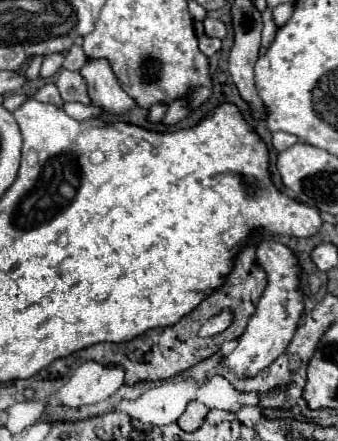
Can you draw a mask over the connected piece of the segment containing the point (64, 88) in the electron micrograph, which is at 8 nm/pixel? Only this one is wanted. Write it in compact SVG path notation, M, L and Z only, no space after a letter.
M61 69L59 77L57 77L57 87L59 93L63 97L63 101L77 101L83 105L89 105L91 97L87 93L87 83L83 81L79 71L69 71L69 69Z

